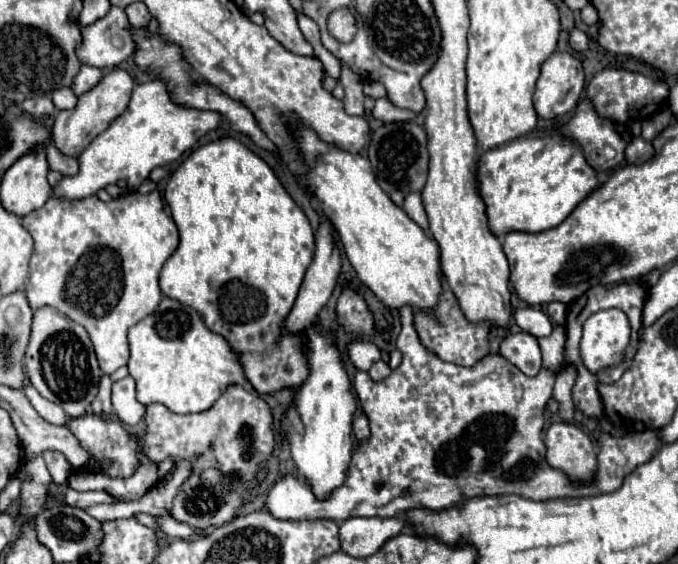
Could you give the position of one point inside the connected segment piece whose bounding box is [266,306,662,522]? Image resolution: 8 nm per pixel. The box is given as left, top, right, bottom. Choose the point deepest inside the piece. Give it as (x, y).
(441, 433)

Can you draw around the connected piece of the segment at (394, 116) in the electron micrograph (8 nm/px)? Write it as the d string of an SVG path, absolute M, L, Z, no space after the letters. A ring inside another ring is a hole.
M378 98L376 100L376 106L374 106L374 118L382 120L382 122L404 122L404 120L414 120L416 114L412 110L396 108L386 98Z

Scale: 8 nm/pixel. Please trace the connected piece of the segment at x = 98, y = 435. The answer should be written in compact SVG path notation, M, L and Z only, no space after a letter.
M86 414L72 418L68 428L78 442L94 454L94 458L110 458L114 462L114 466L106 472L108 476L130 476L134 472L140 446L118 420Z

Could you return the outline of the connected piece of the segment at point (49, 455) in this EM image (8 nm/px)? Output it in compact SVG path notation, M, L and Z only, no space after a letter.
M44 452L42 456L44 456L46 466L52 474L52 480L56 484L66 484L66 478L72 474L72 466L68 464L68 460L62 454L56 454L56 452Z

